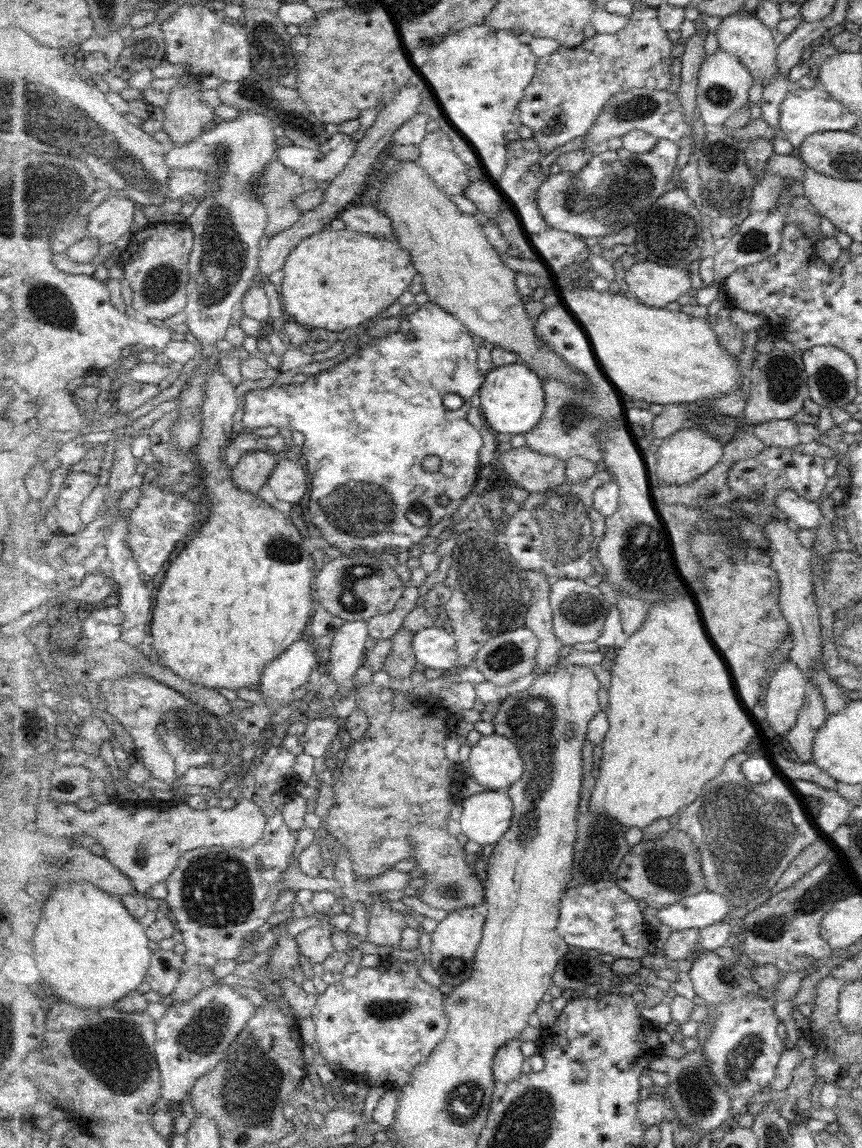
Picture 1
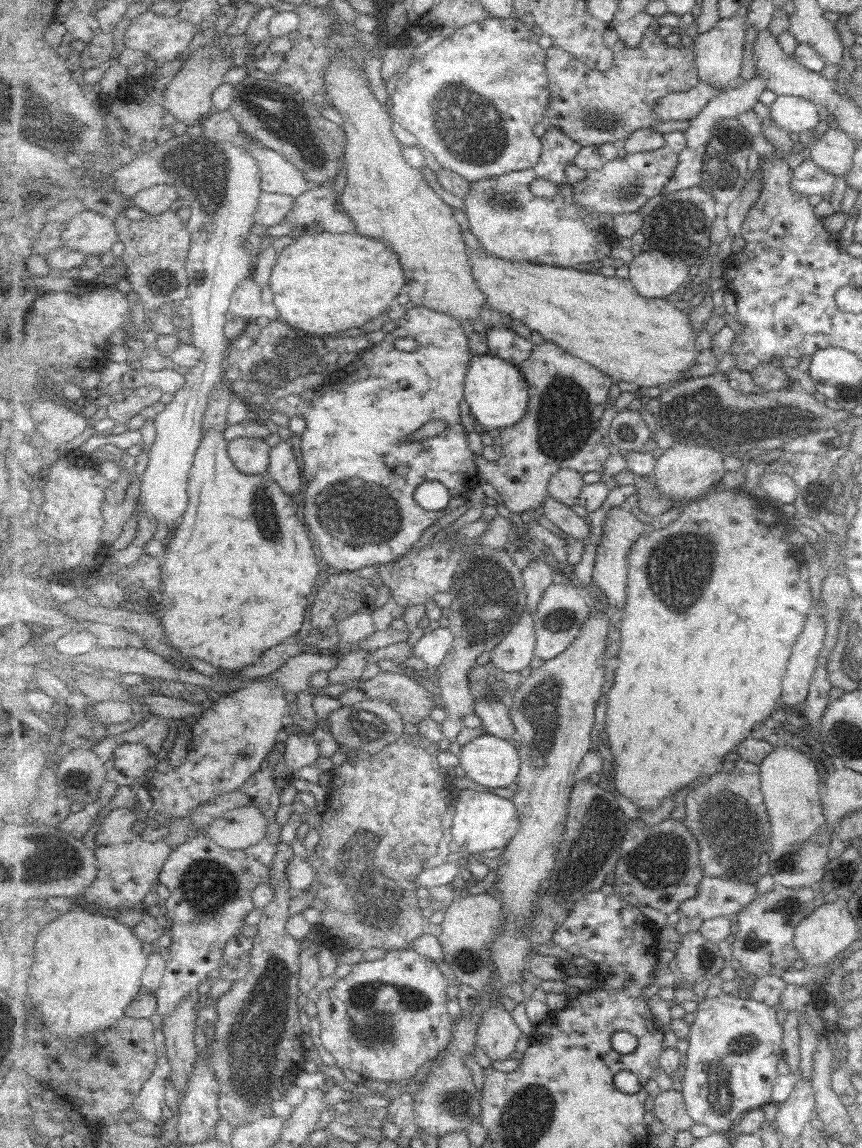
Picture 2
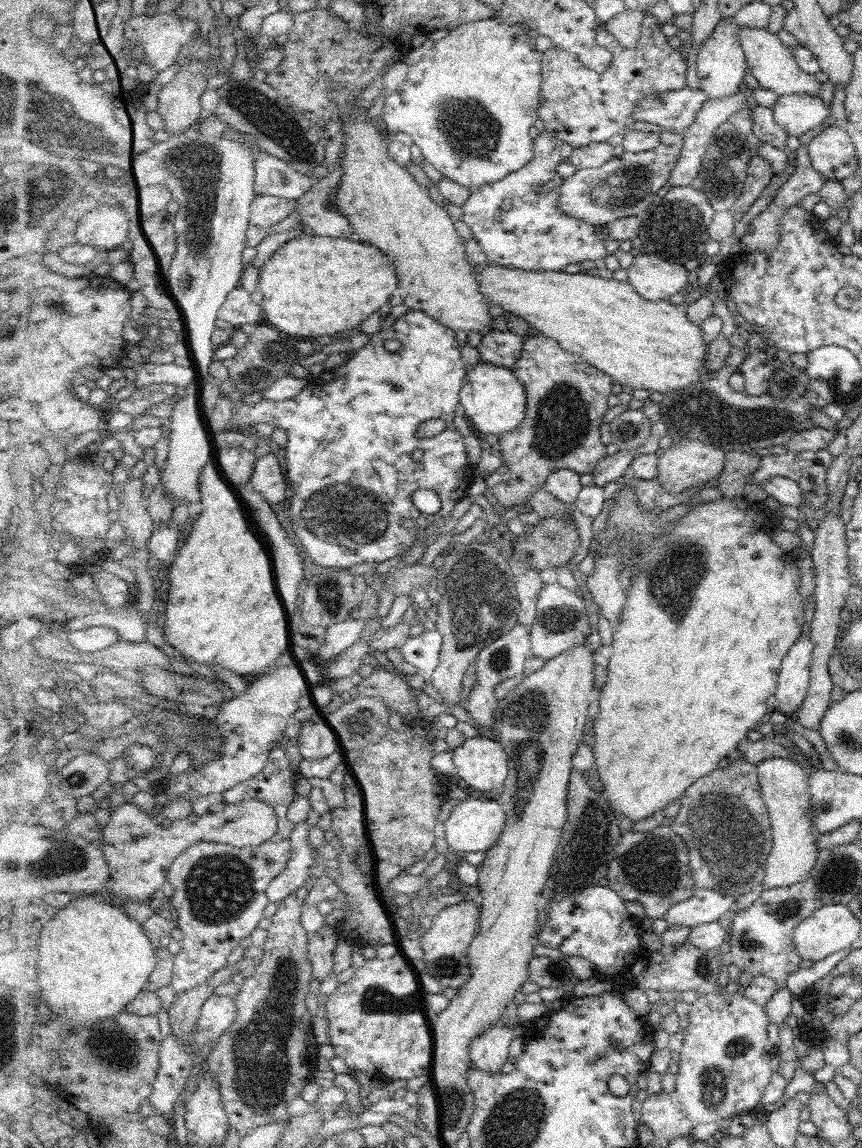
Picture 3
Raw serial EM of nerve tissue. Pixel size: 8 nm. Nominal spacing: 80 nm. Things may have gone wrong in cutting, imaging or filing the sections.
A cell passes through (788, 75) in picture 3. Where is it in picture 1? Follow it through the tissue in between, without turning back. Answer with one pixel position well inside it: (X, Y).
(746, 37)

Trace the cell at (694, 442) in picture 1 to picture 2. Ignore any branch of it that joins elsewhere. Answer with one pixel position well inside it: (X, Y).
(684, 472)

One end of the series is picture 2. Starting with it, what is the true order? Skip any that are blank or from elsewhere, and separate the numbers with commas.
2, 3, 1

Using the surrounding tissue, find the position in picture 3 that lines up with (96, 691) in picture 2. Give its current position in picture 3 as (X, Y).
(104, 689)

